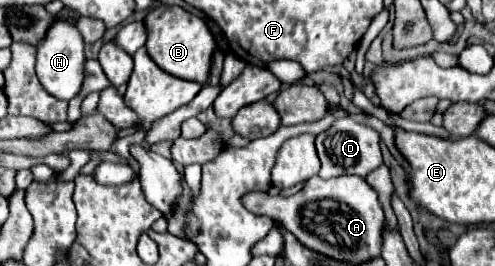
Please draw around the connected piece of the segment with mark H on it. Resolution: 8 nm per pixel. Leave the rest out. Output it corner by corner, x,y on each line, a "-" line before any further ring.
54,20
46,36
36,46
36,74
42,86
56,98
72,100
82,86
82,64
84,64
84,40
78,28
68,20

